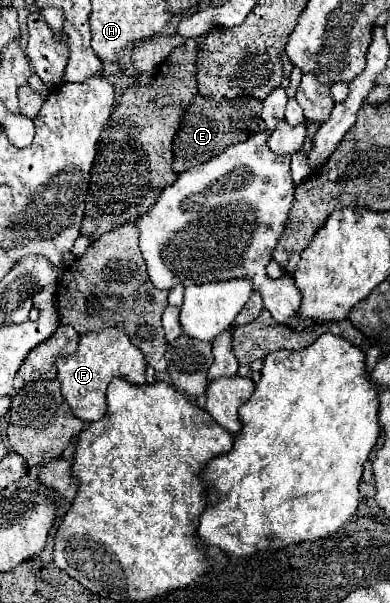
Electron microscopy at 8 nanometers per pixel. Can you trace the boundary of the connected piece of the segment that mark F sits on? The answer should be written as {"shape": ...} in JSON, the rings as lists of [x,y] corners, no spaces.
{"shape":[[[105,328],[103,332],[89,332],[81,336],[79,350],[71,356],[61,356],[57,360],[57,380],[61,382],[63,396],[71,406],[71,412],[91,424],[101,420],[107,410],[105,390],[113,378],[125,378],[129,384],[141,386],[145,384],[145,358],[139,348],[135,348],[121,328]]]}

